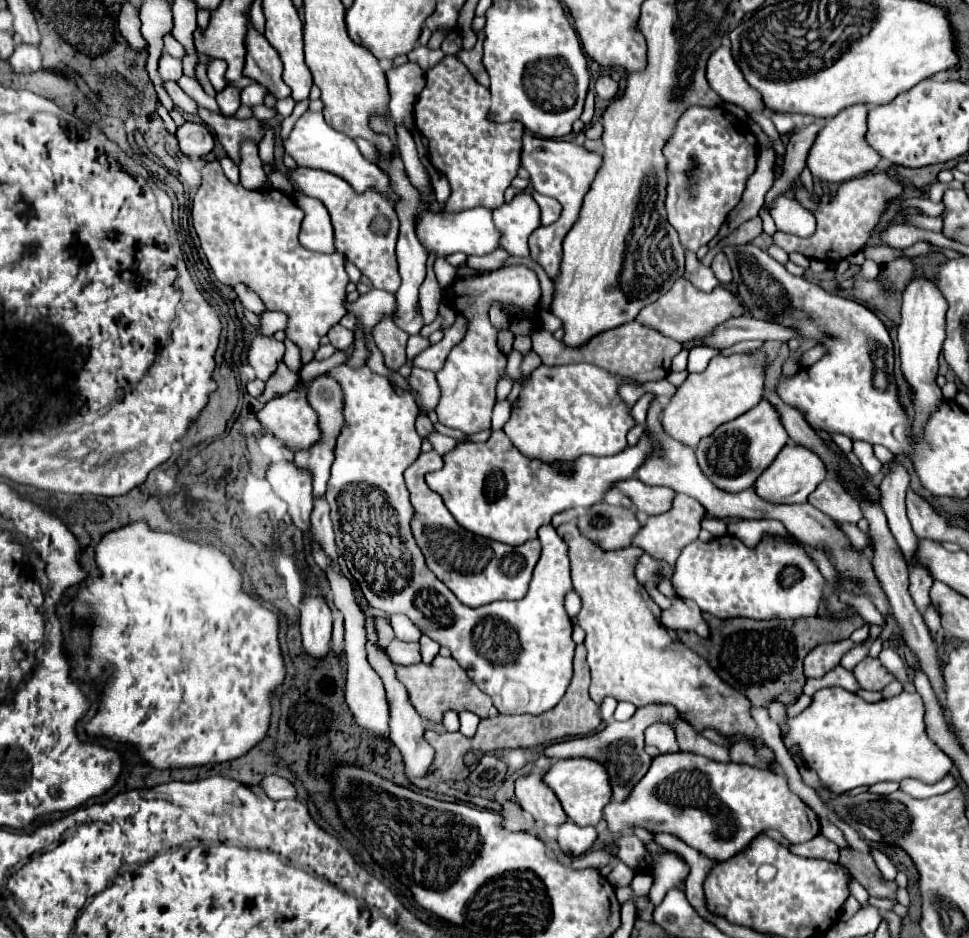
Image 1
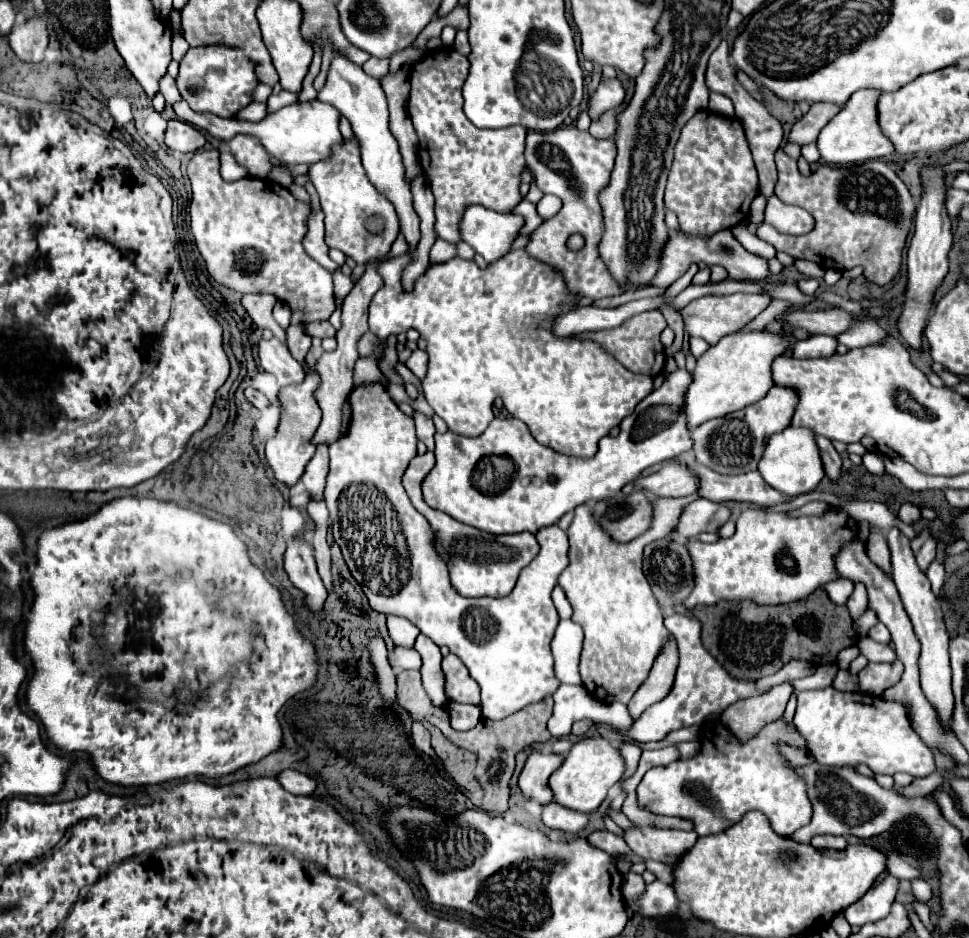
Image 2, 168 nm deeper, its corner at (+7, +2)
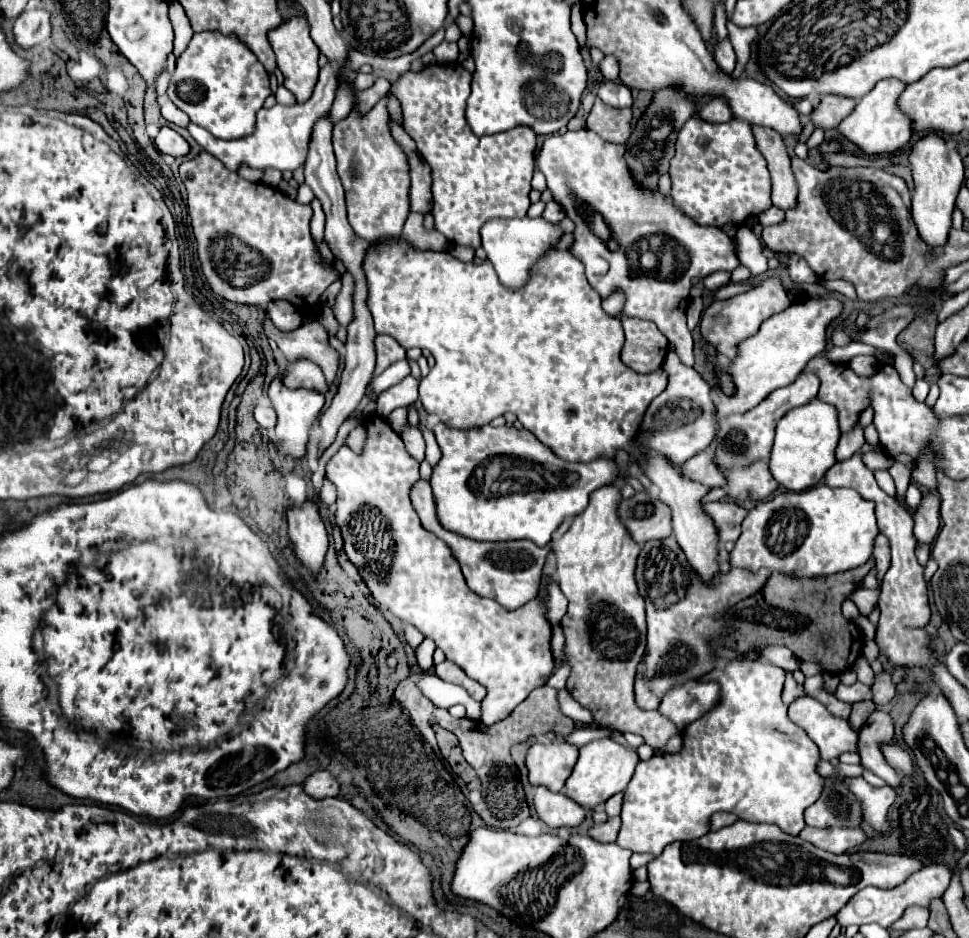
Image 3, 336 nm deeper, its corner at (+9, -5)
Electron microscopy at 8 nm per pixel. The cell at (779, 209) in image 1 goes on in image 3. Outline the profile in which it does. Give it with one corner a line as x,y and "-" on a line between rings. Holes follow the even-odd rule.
772,205
770,209
766,209
766,211
762,211
762,213
758,215
758,221
760,221
764,227
766,227
766,225
776,225
776,223
784,221
784,211

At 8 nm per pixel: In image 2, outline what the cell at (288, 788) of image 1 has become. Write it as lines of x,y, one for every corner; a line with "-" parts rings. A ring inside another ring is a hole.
284,770
276,776
276,780
280,782
280,786
290,792
290,794
312,794
314,788
316,788
316,780
302,774
302,772
296,772
296,770

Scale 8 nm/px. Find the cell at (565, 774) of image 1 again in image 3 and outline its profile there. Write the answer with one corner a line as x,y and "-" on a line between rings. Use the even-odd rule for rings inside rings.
612,739
592,741
592,743
580,747
578,763
576,763
572,775
566,781
566,791
564,793
570,799
574,799
576,803
580,803
582,807
594,809
596,805
604,803
606,799
610,799
616,793
622,793
628,787
638,761
640,761
640,757
638,757
636,749
624,747
624,745
620,745

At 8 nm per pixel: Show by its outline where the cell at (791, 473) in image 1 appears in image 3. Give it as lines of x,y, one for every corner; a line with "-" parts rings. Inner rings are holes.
814,397
814,401
790,409
776,427
776,437
770,453
770,471
774,479
780,483
786,491
806,491
814,485
818,485
824,477
824,473
836,463
836,447
840,441
840,427
838,427
838,411
830,407
830,403
820,401

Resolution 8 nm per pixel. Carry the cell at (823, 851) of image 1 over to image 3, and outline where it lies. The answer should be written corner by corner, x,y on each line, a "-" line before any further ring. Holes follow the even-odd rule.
804,827
800,831
800,837
818,849
830,851
834,855
842,855
850,851
852,847
864,843
866,835
860,827
828,827
828,829
816,829
816,827

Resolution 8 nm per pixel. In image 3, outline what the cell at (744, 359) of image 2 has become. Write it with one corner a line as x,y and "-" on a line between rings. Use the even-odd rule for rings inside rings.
806,299
802,303
790,305
786,311
772,315
760,327
760,331
738,345
738,357
726,369
736,385
732,397
724,395
720,389
714,389
714,401
718,417
732,413
746,413
764,401
772,391
786,387
796,381
806,363
820,355
826,349
826,327
842,315
844,305
838,299

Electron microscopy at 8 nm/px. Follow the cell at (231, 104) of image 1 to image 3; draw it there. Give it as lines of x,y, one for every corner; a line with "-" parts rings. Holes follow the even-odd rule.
220,31
194,33
186,51
176,59
168,99
182,109
192,123
220,139
240,139
254,133
256,111
272,93
270,77
262,63
236,37

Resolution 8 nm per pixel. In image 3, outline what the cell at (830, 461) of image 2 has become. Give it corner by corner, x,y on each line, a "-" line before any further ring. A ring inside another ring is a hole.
856,423
846,435
840,437
840,443
838,443
838,449
836,449
836,459
838,461
844,461
844,459
850,459
862,445
864,445
864,431
860,427
860,423

